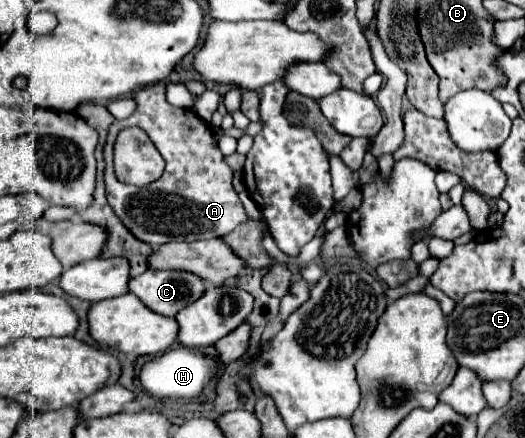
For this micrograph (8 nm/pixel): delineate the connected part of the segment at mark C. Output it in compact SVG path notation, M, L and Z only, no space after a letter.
M147 269L143 275L129 281L129 289L151 311L165 317L175 317L183 307L191 305L203 295L205 283L201 277L187 271Z

